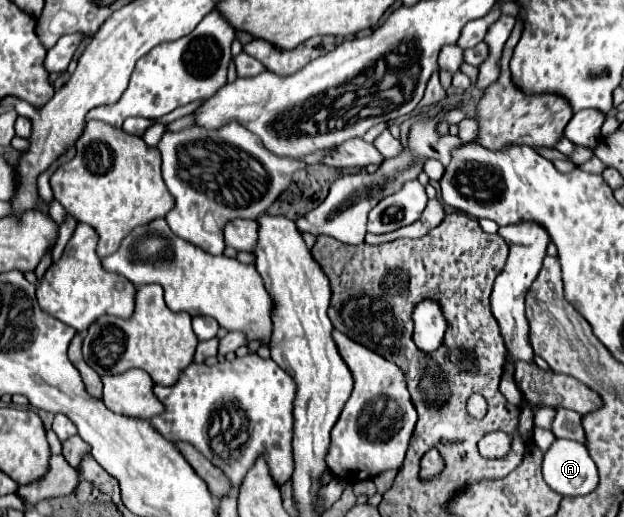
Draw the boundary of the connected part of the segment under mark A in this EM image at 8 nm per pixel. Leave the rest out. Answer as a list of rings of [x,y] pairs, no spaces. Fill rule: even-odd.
[[[554,439],[542,461],[544,481],[560,495],[588,495],[598,485],[598,471],[578,441]]]

